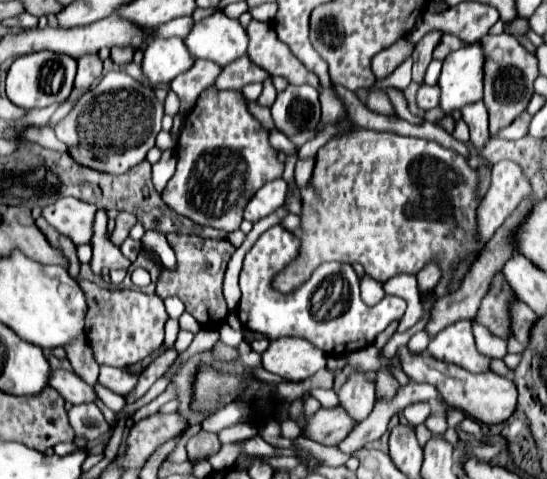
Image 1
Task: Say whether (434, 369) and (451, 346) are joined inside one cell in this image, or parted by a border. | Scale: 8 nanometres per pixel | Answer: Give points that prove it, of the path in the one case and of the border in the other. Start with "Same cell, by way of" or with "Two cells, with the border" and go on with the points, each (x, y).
Two cells, with the border (426, 351), (433, 358), (462, 366), (465, 370), (470, 370), (472, 373), (486, 372), (490, 369)

